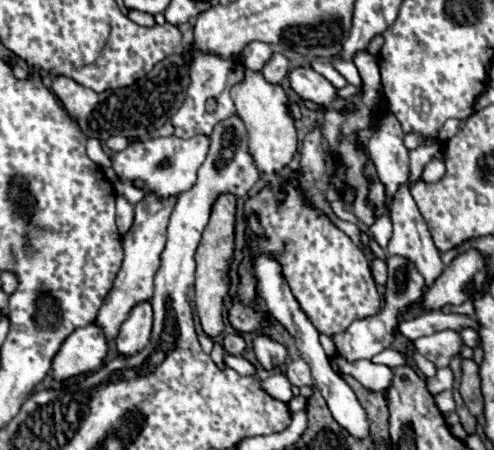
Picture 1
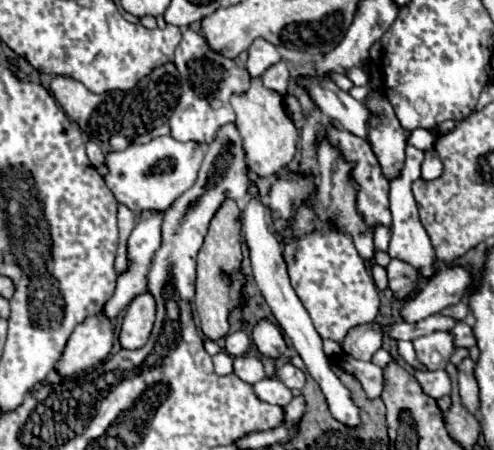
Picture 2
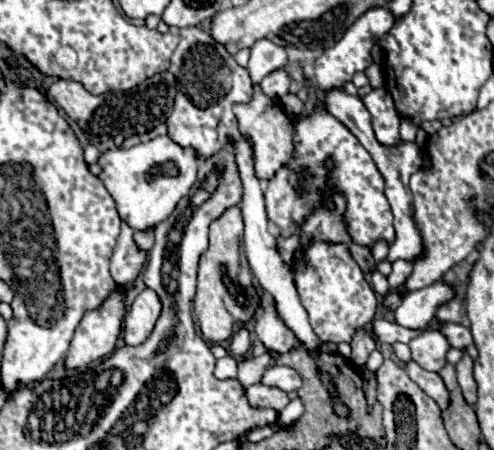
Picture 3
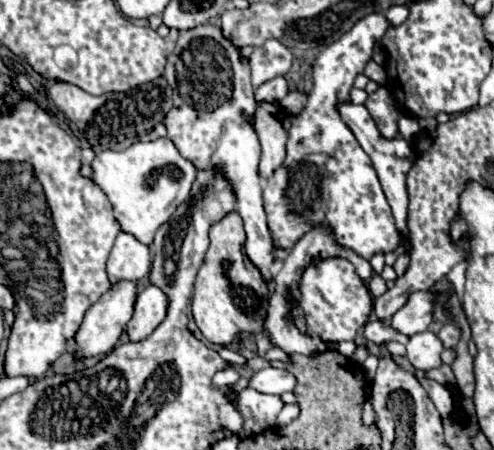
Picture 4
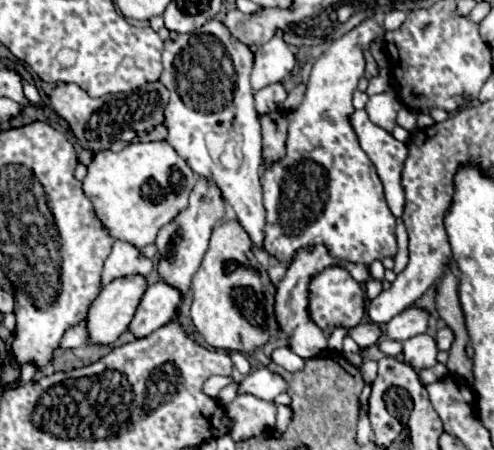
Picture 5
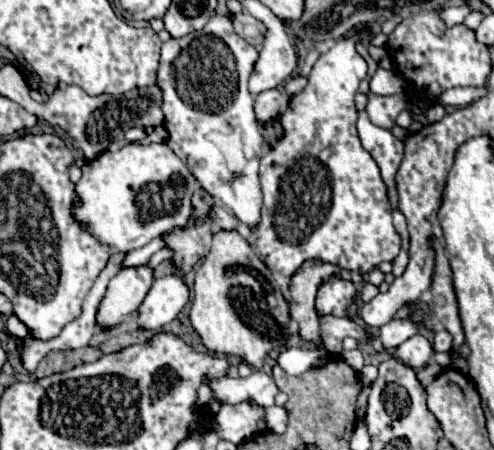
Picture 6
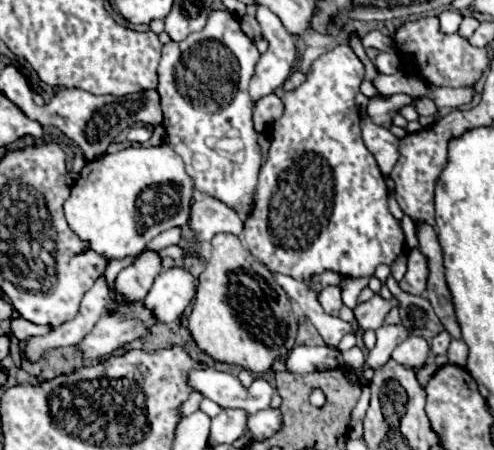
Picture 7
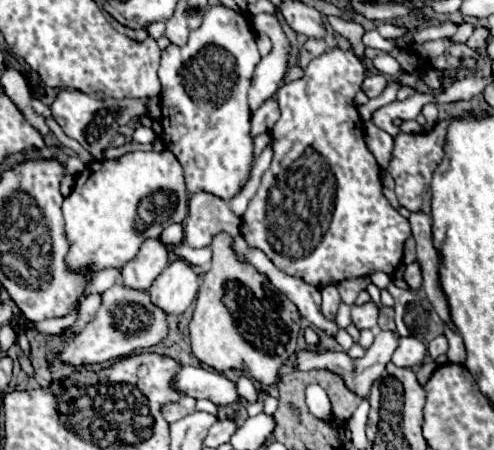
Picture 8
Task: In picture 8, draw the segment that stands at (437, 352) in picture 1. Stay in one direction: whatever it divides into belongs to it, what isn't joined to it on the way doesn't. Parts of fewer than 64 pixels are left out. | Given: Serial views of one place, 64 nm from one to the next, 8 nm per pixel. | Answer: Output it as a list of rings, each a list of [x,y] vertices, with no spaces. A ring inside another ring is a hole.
[[[408,336],[408,338],[400,340],[400,346],[396,348],[396,352],[392,356],[392,362],[396,366],[416,368],[424,362],[424,358],[426,358],[426,346],[418,338]]]

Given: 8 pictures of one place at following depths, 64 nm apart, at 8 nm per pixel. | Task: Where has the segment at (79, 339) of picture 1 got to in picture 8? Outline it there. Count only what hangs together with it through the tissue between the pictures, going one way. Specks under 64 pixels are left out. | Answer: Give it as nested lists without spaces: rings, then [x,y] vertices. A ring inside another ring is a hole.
[[[146,240],[134,260],[122,266],[122,284],[132,290],[148,290],[168,264],[168,248],[160,240]]]

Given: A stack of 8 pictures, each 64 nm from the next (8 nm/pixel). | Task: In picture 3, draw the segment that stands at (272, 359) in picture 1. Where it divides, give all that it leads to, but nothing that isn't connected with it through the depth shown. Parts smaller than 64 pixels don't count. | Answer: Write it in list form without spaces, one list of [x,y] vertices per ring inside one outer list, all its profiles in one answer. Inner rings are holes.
[[[272,302],[256,318],[254,330],[268,352],[284,354],[292,348],[300,348],[300,344],[296,344],[296,338],[292,336],[292,332],[288,332],[288,328],[284,328],[282,320],[276,316],[276,308],[272,308]]]

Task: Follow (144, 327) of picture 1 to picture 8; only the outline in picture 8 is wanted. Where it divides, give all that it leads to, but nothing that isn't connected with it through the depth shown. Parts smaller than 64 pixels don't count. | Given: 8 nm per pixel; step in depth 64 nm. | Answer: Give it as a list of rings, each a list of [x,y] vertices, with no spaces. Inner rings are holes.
[[[174,260],[154,280],[148,296],[166,316],[178,316],[196,300],[198,286],[200,282],[194,270],[184,260]]]

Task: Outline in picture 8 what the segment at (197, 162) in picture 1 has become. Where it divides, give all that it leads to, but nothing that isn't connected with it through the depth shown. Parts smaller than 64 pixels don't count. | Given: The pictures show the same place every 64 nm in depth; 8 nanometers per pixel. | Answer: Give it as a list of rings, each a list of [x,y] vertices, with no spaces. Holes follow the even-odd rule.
[[[170,148],[162,152],[136,150],[120,158],[90,162],[76,176],[74,188],[62,204],[70,240],[68,266],[72,270],[84,270],[86,266],[96,270],[124,266],[138,254],[144,240],[158,238],[174,222],[184,222],[188,216],[188,198],[182,166]]]

